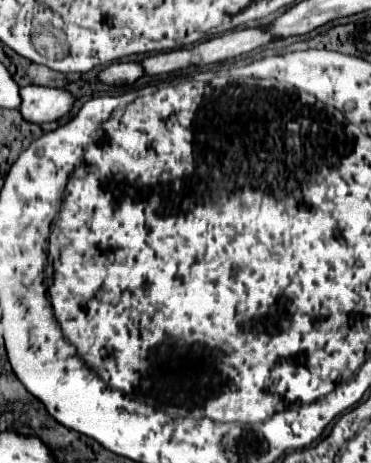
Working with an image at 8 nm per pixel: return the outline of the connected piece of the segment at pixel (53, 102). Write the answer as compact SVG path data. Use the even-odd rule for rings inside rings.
M25 86L21 88L23 104L19 112L35 124L55 122L63 118L75 102L75 96L63 88L47 88L47 86Z

